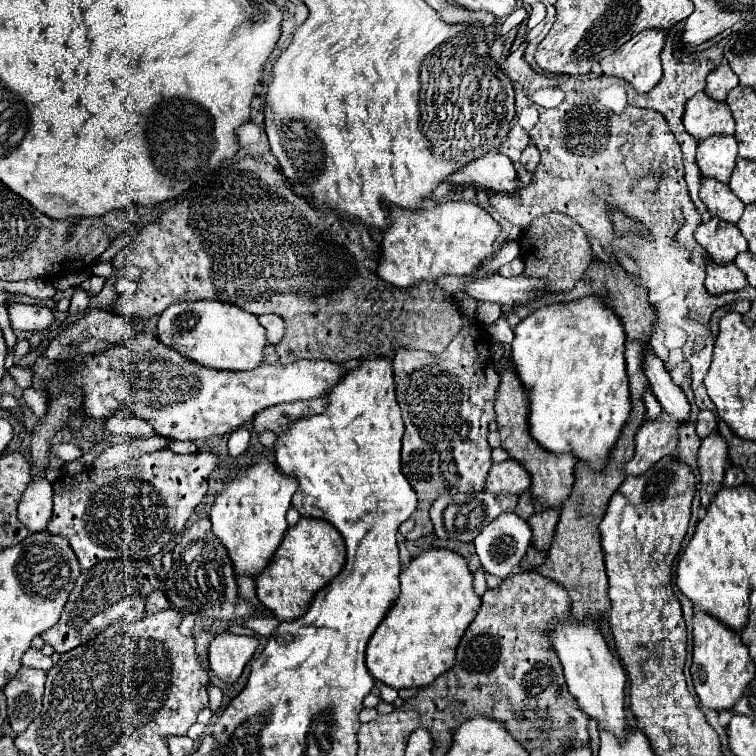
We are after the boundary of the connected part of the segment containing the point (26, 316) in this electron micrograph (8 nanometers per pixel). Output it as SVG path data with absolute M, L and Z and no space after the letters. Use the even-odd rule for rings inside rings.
M9 305L9 317L15 331L43 331L49 329L55 321L53 311L43 305Z

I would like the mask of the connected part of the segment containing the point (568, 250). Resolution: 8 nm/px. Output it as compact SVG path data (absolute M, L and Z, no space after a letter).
M549 213L537 217L521 233L519 245L521 245L521 259L525 263L523 275L547 279L553 293L571 291L593 261L591 245L587 241L585 231L579 225L575 225L575 221L571 221L567 215L561 213Z

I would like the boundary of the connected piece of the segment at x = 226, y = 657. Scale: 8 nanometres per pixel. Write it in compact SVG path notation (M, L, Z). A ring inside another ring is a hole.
M229 631L219 633L209 645L209 669L225 683L235 683L247 661L257 649L257 639L247 635L233 635Z

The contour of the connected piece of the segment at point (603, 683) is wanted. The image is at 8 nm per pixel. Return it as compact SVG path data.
M575 619L557 623L557 629L549 633L551 645L557 651L563 669L569 693L575 697L579 707L597 721L599 729L613 733L619 741L625 739L625 709L623 709L623 689L625 679L619 659L609 651L599 627L593 621L577 623Z

